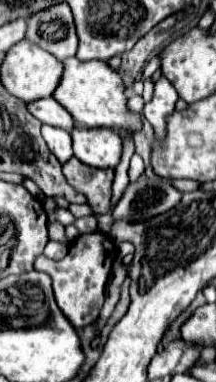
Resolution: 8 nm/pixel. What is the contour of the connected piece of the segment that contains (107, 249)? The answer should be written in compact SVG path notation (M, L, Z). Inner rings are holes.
M92 232L78 236L70 244L70 250L62 260L50 260L46 256L40 256L34 262L36 270L50 274L58 308L62 310L62 314L66 314L66 318L70 318L72 326L88 326L92 324L92 320L96 320L105 301L106 283L112 270L114 256L114 242L102 232Z

